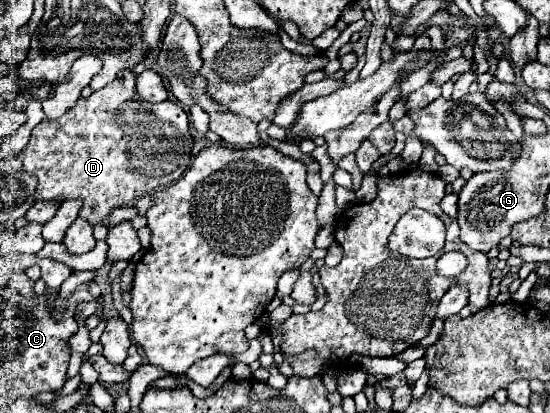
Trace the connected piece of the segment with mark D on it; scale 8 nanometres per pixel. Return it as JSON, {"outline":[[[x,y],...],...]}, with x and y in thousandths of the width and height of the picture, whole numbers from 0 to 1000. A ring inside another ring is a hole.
{"outline":[[[231,165],[227,174],[216,174],[213,189],[187,218],[165,223],[165,232],[140,242],[140,257],[118,271],[118,281],[104,291],[75,291],[60,310],[49,354],[31,373],[31,383],[42,392],[45,416],[56,416],[56,426],[67,431],[64,484],[111,489],[144,479],[151,489],[144,523],[169,547],[187,542],[198,552],[198,518],[209,504],[242,494],[285,455],[315,446],[315,436],[325,436],[340,416],[351,358],[340,271],[315,242],[296,252],[271,252],[256,242],[245,199],[249,179]]]}

